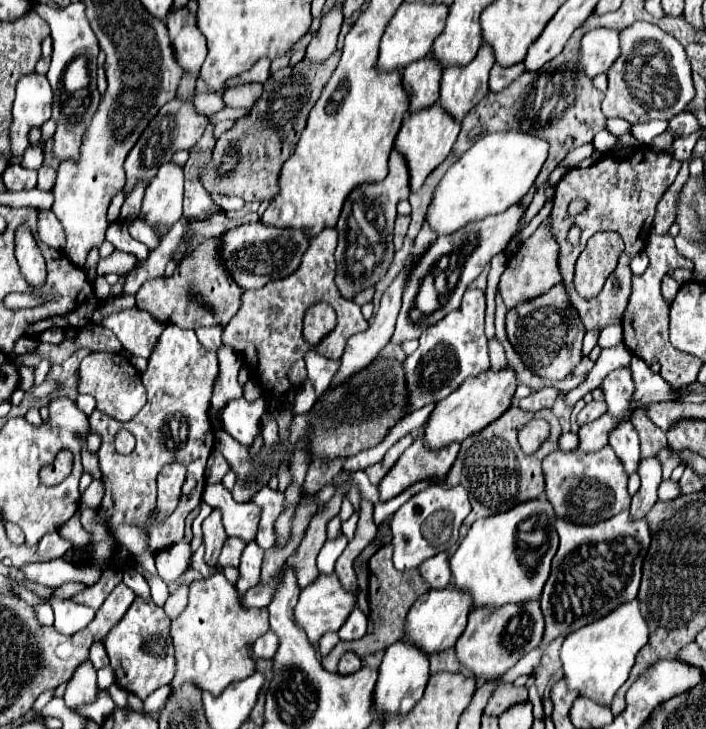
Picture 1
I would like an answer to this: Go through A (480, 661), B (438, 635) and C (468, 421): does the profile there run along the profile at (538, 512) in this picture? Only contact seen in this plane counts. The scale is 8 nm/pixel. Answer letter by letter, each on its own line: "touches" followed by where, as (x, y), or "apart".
A: touches (506, 604)
B: touches (465, 592)
C: apart

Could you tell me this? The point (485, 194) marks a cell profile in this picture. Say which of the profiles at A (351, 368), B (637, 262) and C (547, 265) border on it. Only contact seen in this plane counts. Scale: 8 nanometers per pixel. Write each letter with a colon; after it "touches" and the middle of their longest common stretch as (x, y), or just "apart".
A: touches (430, 228)
B: apart
C: apart

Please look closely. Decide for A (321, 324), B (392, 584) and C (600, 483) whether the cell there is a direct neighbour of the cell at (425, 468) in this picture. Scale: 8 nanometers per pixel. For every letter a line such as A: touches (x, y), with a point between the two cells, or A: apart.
A: apart
B: apart
C: apart

